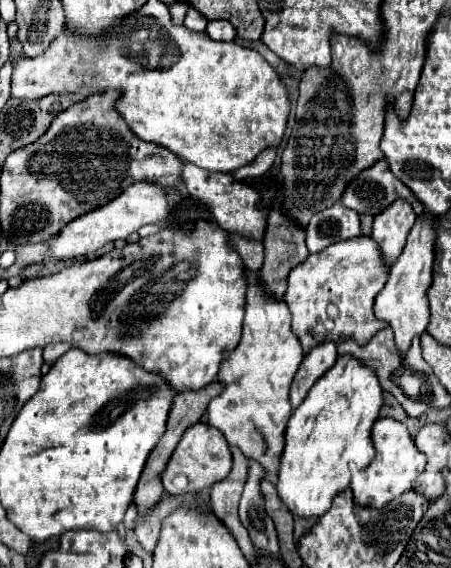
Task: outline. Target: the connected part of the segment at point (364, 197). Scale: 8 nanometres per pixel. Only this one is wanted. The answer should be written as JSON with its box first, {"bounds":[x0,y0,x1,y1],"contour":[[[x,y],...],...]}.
{"bounds":[343,161,425,217],"contour":[[[387,161],[375,163],[375,167],[369,167],[359,175],[359,179],[353,179],[351,187],[347,187],[343,195],[343,205],[355,209],[357,213],[367,215],[379,215],[383,209],[391,207],[395,199],[405,199],[417,217],[425,213],[423,203],[413,195],[413,191],[401,183],[389,169]]]}

